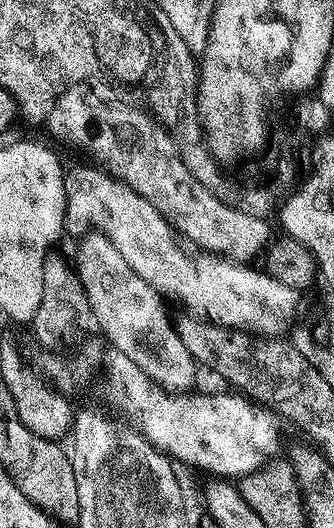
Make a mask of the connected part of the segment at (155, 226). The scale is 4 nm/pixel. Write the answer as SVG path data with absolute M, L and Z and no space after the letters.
M77 164L70 170L70 172L68 169L68 171L64 173L65 222L63 228L66 233L70 232L70 234L73 235L73 238L77 238L82 235L83 230L88 228L92 229L94 232L102 232L103 235L115 246L115 250L119 250L119 255L126 260L127 266L131 266L131 270L135 270L135 274L139 274L139 278L143 278L143 282L150 284L152 288L161 293L162 297L168 298L170 301L172 301L171 299L181 299L182 302L189 307L186 309L188 315L192 317L197 317L200 320L208 320L209 322L218 324L221 327L244 329L245 331L254 333L260 337L280 337L282 334L285 334L285 331L289 328L289 319L292 318L293 311L297 308L298 293L294 291L294 289L283 286L283 282L279 282L275 278L271 278L268 272L264 270L258 270L258 272L256 272L255 269L248 268L248 266L245 265L248 263L238 262L236 259L230 258L224 254L206 252L204 250L189 250L193 252L184 252L184 250L181 249L182 241L179 239L178 233L175 231L173 225L165 221L163 214L154 212L153 209L150 208L147 198L143 198L135 190L131 190L126 187L126 185L122 184L120 180L116 180L116 178L110 176L107 172L100 170L98 167L92 167L93 168L88 168L85 164Z

